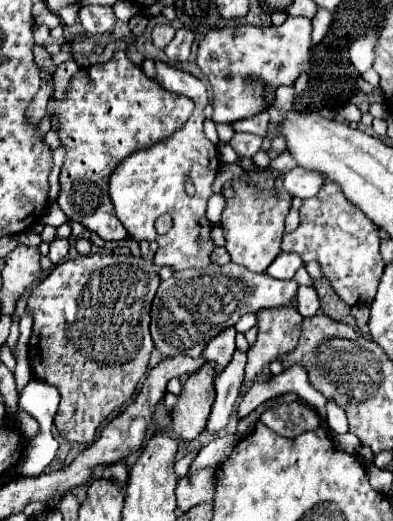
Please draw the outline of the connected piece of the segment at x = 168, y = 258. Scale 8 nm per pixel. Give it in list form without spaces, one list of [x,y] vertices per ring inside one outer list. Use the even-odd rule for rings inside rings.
[[[155,62],[155,66],[157,66],[155,80],[163,88],[191,98],[195,110],[187,120],[187,124],[179,128],[169,140],[125,158],[111,176],[109,196],[115,204],[117,218],[123,222],[133,240],[143,242],[147,238],[153,238],[159,244],[153,258],[155,266],[159,268],[169,266],[175,272],[183,268],[205,268],[211,264],[211,252],[215,248],[215,242],[211,238],[211,222],[207,220],[205,210],[207,200],[213,194],[215,176],[221,166],[217,146],[211,144],[203,134],[203,110],[209,104],[207,90],[201,80],[197,80],[187,72],[181,72],[161,62]],[[187,180],[191,180],[195,186],[193,196],[185,192]],[[163,214],[171,214],[173,228],[167,234],[159,236],[155,230],[155,220]]]

